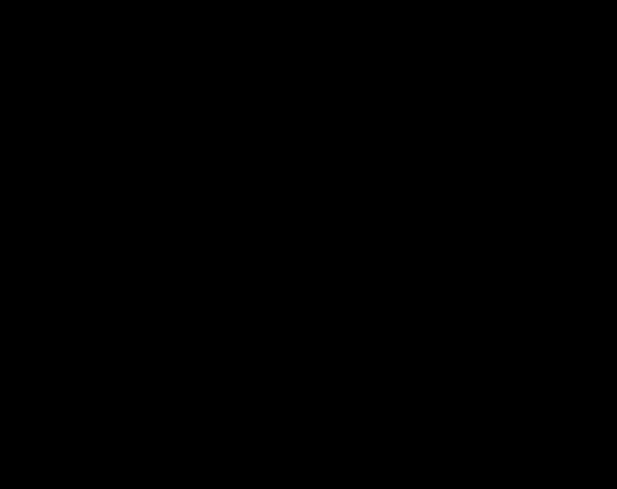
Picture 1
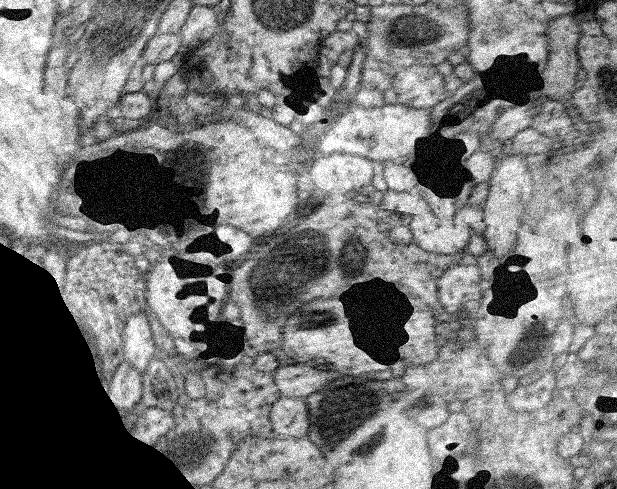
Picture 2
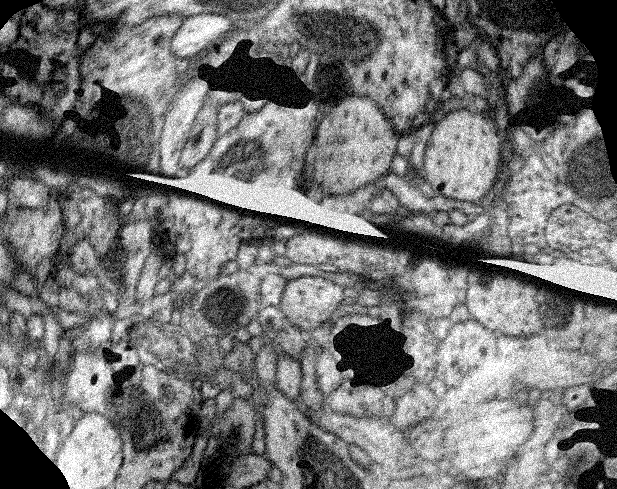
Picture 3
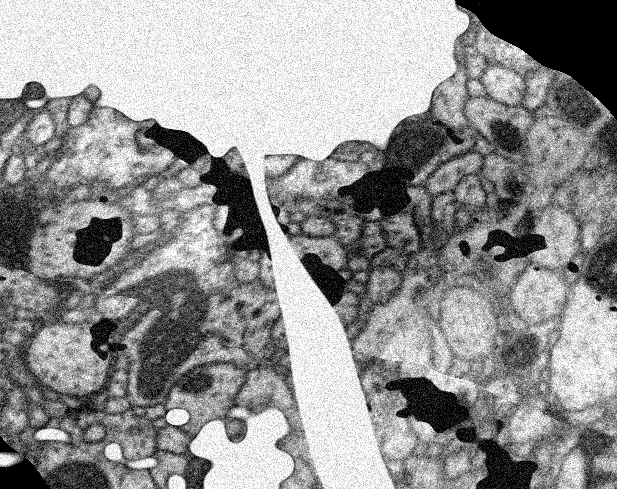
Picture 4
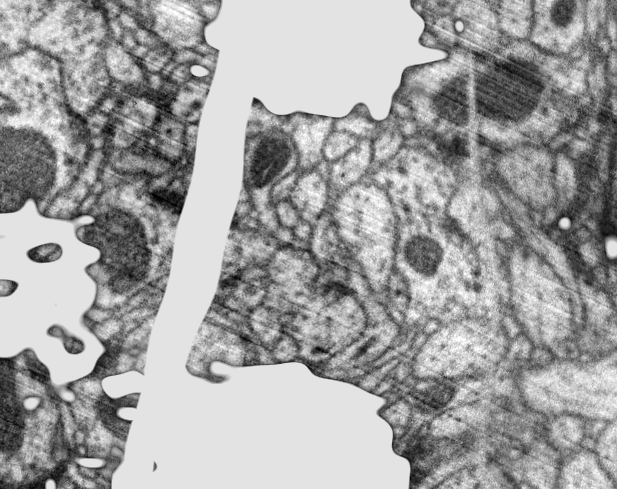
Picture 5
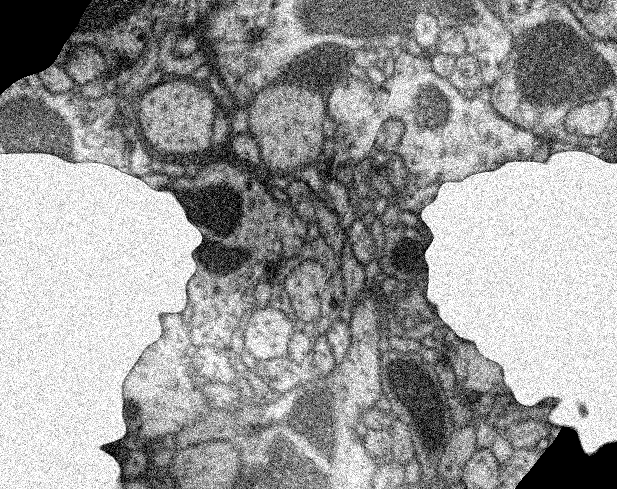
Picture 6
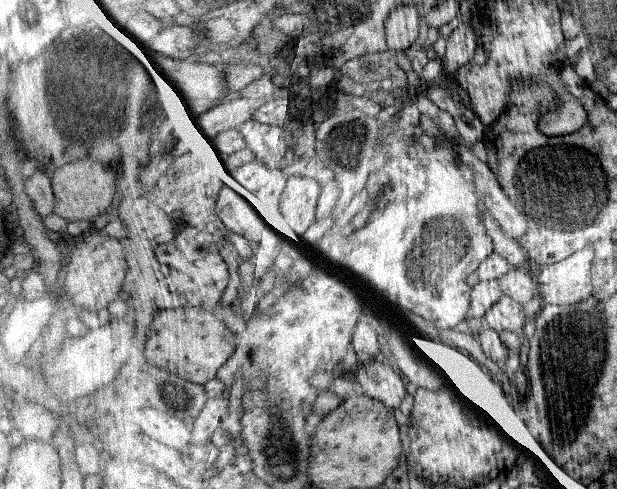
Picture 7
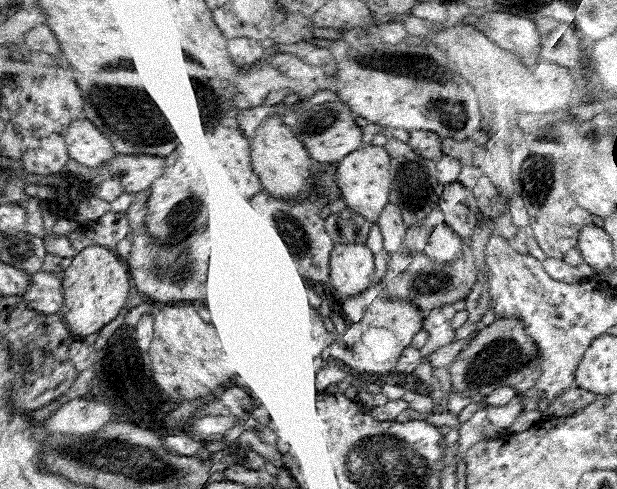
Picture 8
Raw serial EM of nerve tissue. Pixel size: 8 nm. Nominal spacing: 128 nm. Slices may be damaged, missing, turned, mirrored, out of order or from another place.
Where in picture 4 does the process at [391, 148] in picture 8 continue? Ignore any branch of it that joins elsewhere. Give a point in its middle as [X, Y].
[349, 224]

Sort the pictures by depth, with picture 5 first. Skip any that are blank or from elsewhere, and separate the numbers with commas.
5, 7, 3, 6, 4, 2, 8

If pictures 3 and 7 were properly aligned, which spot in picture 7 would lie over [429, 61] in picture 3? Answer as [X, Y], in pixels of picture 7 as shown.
[453, 446]

